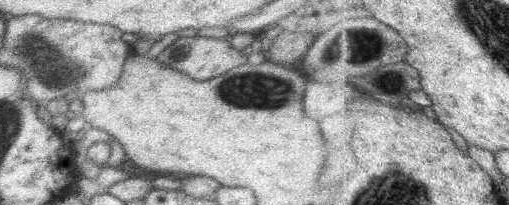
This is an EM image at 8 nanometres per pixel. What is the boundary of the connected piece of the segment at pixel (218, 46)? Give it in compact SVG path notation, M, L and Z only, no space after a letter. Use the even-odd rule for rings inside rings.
M196 35L192 38L179 37L174 43L164 46L162 52L156 57L158 61L174 70L180 70L194 80L210 80L215 76L227 73L228 70L246 63L247 51L235 49L230 45L227 36L221 38L217 35L213 37L202 37Z

